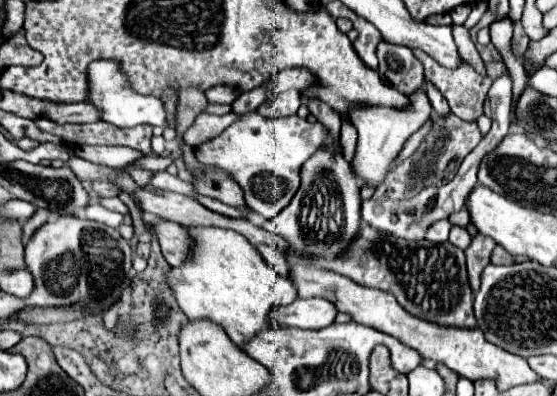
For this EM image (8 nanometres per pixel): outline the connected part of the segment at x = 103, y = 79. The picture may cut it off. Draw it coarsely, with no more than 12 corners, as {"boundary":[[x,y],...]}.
{"boundary":[[119,66],[89,68],[89,102],[105,122],[167,126],[165,104],[131,92]]}

